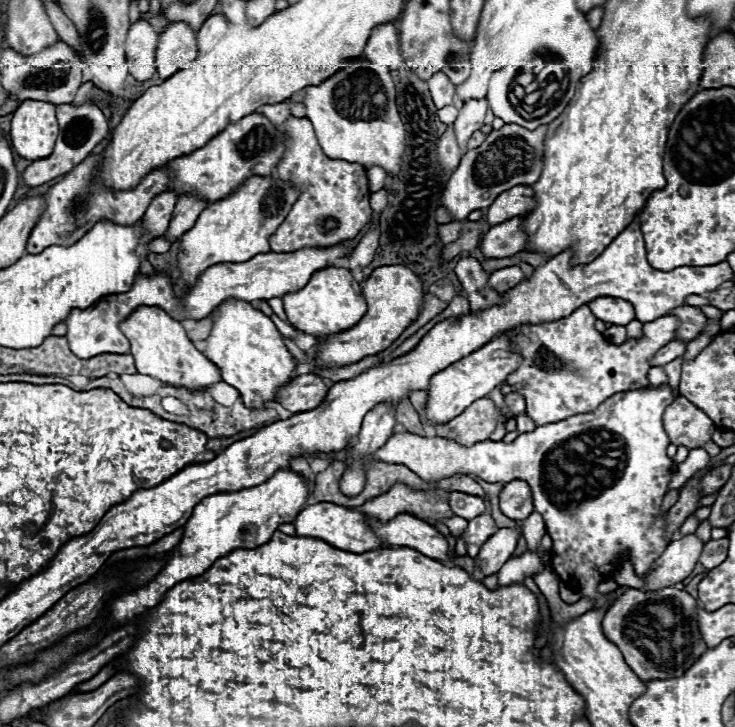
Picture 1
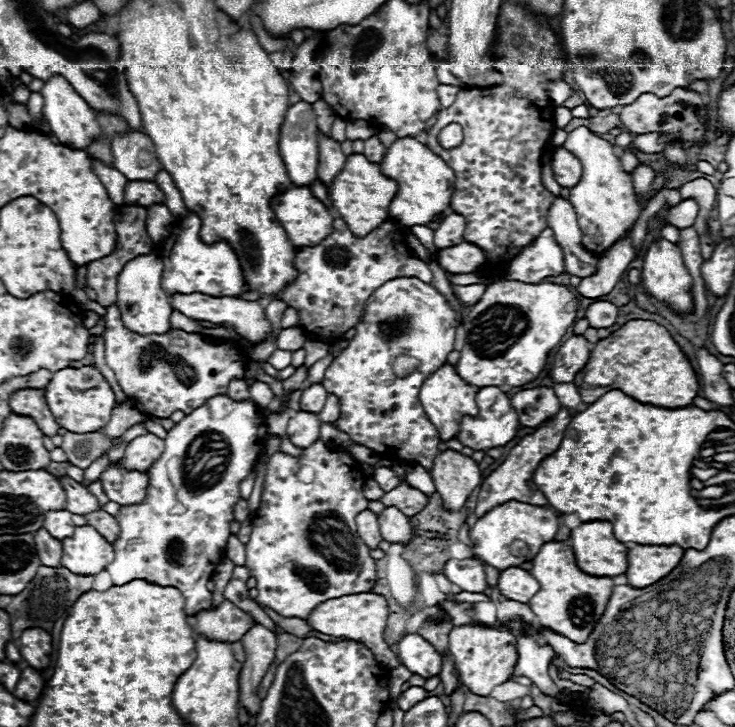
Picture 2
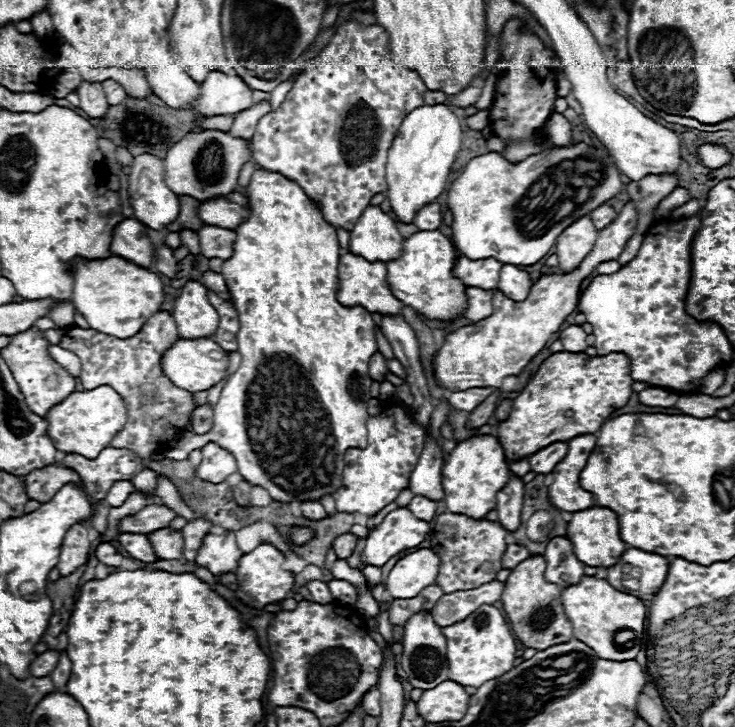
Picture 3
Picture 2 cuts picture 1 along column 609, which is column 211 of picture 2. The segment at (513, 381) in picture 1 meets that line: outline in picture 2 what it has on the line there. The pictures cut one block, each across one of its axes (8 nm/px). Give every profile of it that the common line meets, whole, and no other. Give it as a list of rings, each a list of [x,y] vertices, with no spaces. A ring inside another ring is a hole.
[[[108,306],[106,314],[106,332],[104,332],[104,350],[106,350],[106,362],[114,370],[118,384],[128,396],[136,396],[142,404],[148,416],[156,418],[170,418],[172,412],[182,410],[184,414],[192,414],[198,406],[204,406],[212,396],[226,394],[230,380],[242,380],[244,372],[248,368],[248,356],[240,346],[228,344],[228,342],[210,342],[208,338],[200,334],[148,334],[140,336],[132,330],[128,330],[122,322],[122,314],[116,306]],[[174,338],[184,340],[186,346],[180,346],[174,342]]]

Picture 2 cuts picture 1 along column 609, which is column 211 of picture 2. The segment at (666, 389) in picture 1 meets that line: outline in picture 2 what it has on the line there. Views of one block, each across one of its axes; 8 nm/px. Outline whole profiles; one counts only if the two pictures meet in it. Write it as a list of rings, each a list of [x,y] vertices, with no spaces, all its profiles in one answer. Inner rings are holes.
[[[228,396],[210,398],[204,406],[188,414],[174,428],[170,428],[164,440],[166,446],[162,456],[148,470],[150,486],[144,502],[122,506],[120,512],[114,516],[120,524],[120,538],[112,544],[116,554],[114,562],[106,568],[112,576],[112,582],[116,586],[122,586],[122,582],[142,578],[146,582],[158,582],[158,586],[174,586],[186,600],[186,614],[192,616],[208,610],[212,604],[212,592],[206,588],[206,584],[224,558],[224,548],[230,536],[232,508],[240,500],[240,484],[252,474],[256,460],[264,450],[266,436],[266,420],[254,406],[254,402],[234,402]]]

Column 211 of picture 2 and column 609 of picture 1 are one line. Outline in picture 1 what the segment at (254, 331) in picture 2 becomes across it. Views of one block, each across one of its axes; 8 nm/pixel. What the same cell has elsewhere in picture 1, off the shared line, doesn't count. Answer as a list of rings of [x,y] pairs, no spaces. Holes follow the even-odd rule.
[[[596,298],[588,302],[592,314],[602,320],[616,326],[626,326],[630,320],[634,320],[634,310],[628,302],[620,298]]]

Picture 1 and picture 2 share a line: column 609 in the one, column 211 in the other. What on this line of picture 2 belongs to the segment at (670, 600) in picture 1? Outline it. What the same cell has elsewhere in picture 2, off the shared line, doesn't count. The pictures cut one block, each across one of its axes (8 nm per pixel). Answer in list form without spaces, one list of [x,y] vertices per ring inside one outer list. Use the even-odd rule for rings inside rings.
[[[224,600],[218,608],[196,614],[196,634],[204,634],[210,640],[240,640],[250,626],[258,624],[250,614],[236,608],[232,602]]]

